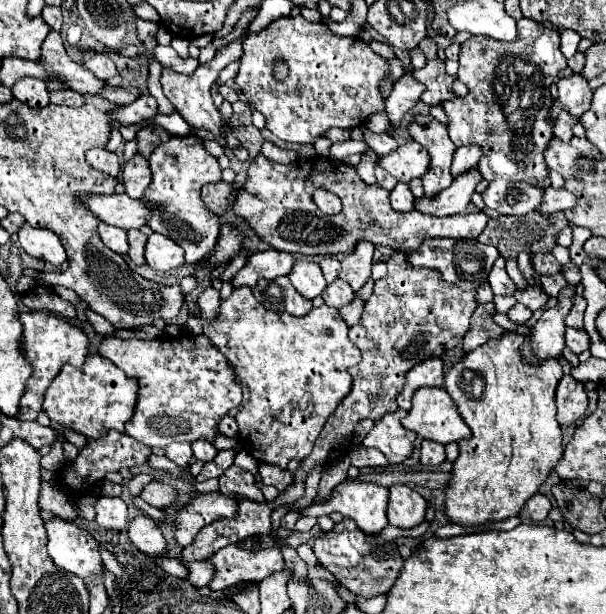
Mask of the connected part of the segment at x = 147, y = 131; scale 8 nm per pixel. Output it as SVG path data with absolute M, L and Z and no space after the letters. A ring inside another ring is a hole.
M143 126L143 128L139 128L139 132L137 132L137 140L139 140L139 152L143 154L143 156L151 156L151 152L159 146L159 144L163 144L165 140L169 140L171 138L171 134L165 130L165 128L161 128L161 126L157 126L157 128L153 128L153 126Z

